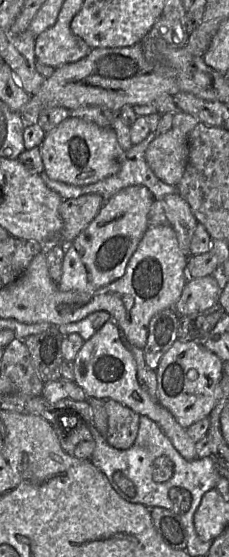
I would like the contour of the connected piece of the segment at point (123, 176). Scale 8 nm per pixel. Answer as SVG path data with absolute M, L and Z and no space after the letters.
M150 131L148 136L139 144L132 145L132 147L125 151L125 158L122 164L121 169L114 175L109 176L103 180L100 180L98 182L84 185L84 186L75 186L71 184L66 184L63 182L58 182L55 180L52 180L48 177L45 171L43 171L40 176L42 180L45 182L45 184L53 191L57 192L63 200L68 200L71 198L77 198L82 195L86 194L99 194L104 198L105 201L116 195L118 192L120 192L122 189L134 186L134 185L141 185L145 186L150 190L155 200L163 200L164 197L168 194L176 194L178 193L177 186L171 186L163 181L161 181L150 169L148 166L146 159L145 159L145 152L149 146L149 144L153 141L153 139L156 137L156 134L154 132Z

